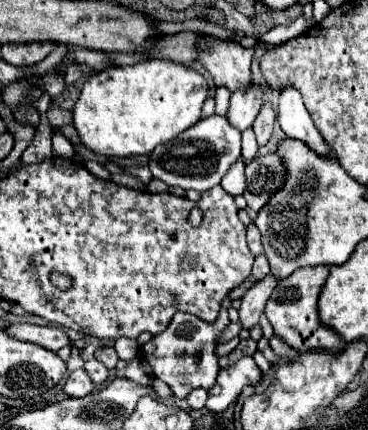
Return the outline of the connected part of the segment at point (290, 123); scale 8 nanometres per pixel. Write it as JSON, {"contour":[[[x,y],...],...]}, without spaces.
{"contour":[[[290,85],[280,91],[278,123],[280,123],[282,131],[286,133],[286,137],[308,143],[308,147],[314,149],[320,155],[328,155],[330,153],[326,143],[322,141],[322,135],[314,127],[314,123],[310,119],[310,113],[306,111],[306,107],[302,103],[300,91],[290,87]]]}

